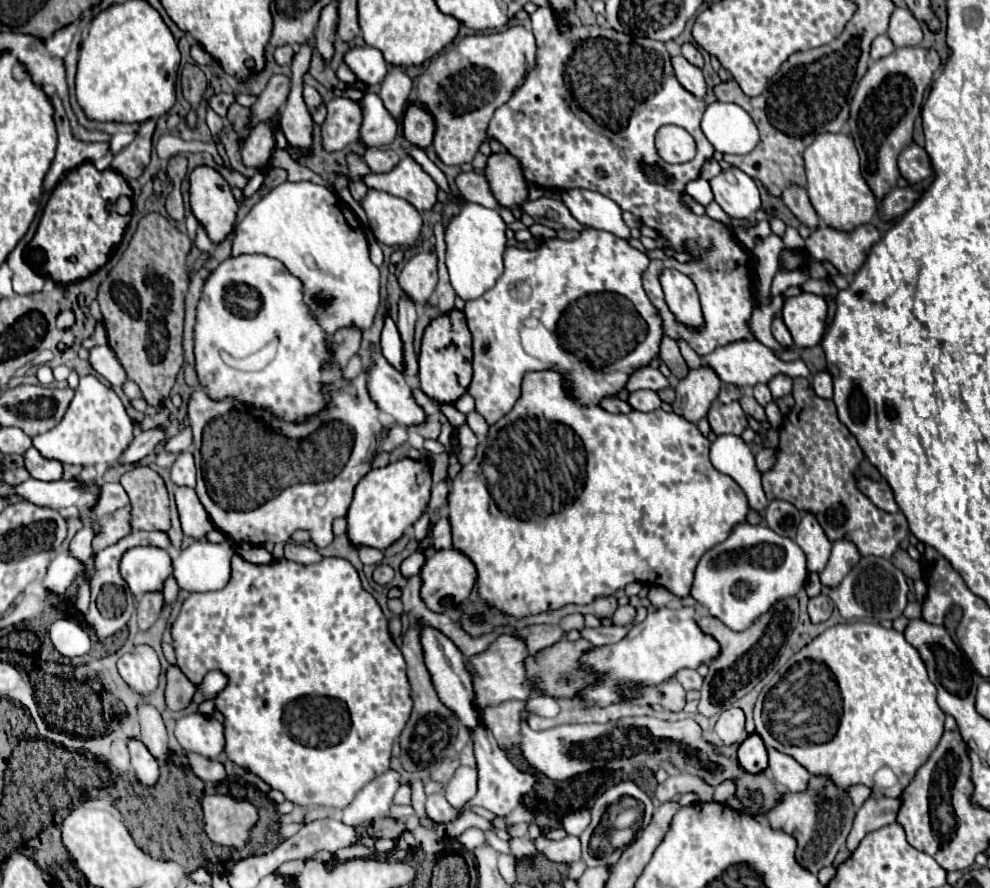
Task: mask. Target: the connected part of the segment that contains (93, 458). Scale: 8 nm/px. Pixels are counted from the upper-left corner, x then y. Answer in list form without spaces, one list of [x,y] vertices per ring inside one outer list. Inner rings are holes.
[[[85,375],[79,379],[75,397],[63,417],[63,421],[43,435],[33,437],[33,447],[45,459],[57,459],[69,465],[94,466],[101,473],[96,483],[103,482],[103,475],[111,463],[119,461],[123,451],[133,441],[133,425],[121,399],[111,387],[101,383],[95,375]]]

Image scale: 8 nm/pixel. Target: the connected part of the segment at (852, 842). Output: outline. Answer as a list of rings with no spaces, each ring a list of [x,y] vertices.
[[[883,795],[869,797],[855,815],[855,821],[853,821],[851,833],[847,837],[847,845],[845,845],[847,851],[849,853],[855,851],[867,833],[893,823],[897,817],[897,811],[899,811],[899,803],[901,803],[899,799],[889,799]]]

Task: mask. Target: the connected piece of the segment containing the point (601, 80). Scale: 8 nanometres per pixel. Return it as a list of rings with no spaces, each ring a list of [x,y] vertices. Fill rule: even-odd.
[[[537,7],[537,11],[531,15],[533,23],[533,35],[537,39],[537,65],[535,69],[525,77],[525,83],[511,95],[511,99],[501,105],[491,123],[487,135],[497,139],[511,155],[519,157],[523,165],[523,175],[529,183],[537,183],[545,189],[571,189],[581,187],[589,191],[597,191],[609,199],[613,199],[623,211],[631,211],[637,219],[643,221],[643,225],[653,227],[663,239],[669,241],[669,245],[675,251],[691,253],[691,261],[679,263],[677,259],[665,259],[665,261],[651,261],[649,271],[645,273],[643,285],[647,295],[651,295],[651,301],[655,309],[659,311],[659,317],[663,321],[663,333],[671,337],[673,341],[687,341],[697,355],[707,355],[717,347],[723,347],[733,341],[743,339],[755,339],[749,319],[755,309],[755,297],[753,297],[753,261],[751,253],[745,251],[741,245],[735,245],[731,241],[731,233],[723,229],[721,221],[715,221],[711,217],[697,217],[689,209],[685,209],[679,201],[681,193],[685,191],[685,185],[699,177],[701,165],[713,157],[711,143],[703,137],[703,131],[699,129],[703,111],[707,103],[683,89],[679,85],[673,67],[671,57],[661,41],[653,41],[647,37],[629,37],[625,33],[619,33],[615,29],[601,29],[597,25],[589,27],[571,27],[565,33],[559,33],[557,29],[557,17],[549,7]],[[569,113],[583,121],[583,125],[569,125]],[[673,123],[683,129],[687,129],[697,143],[697,157],[683,165],[669,165],[665,163],[657,149],[655,149],[655,133],[659,127]],[[673,267],[681,273],[685,273],[695,287],[699,289],[701,305],[703,305],[703,317],[705,327],[701,333],[687,333],[685,327],[679,325],[669,313],[667,305],[663,303],[663,293],[657,281],[657,275],[661,269]]]

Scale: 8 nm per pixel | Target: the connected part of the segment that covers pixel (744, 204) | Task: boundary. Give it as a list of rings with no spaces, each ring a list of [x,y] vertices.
[[[729,167],[721,171],[709,183],[715,195],[715,201],[729,217],[751,219],[755,211],[761,207],[759,189],[755,181],[737,167]]]

